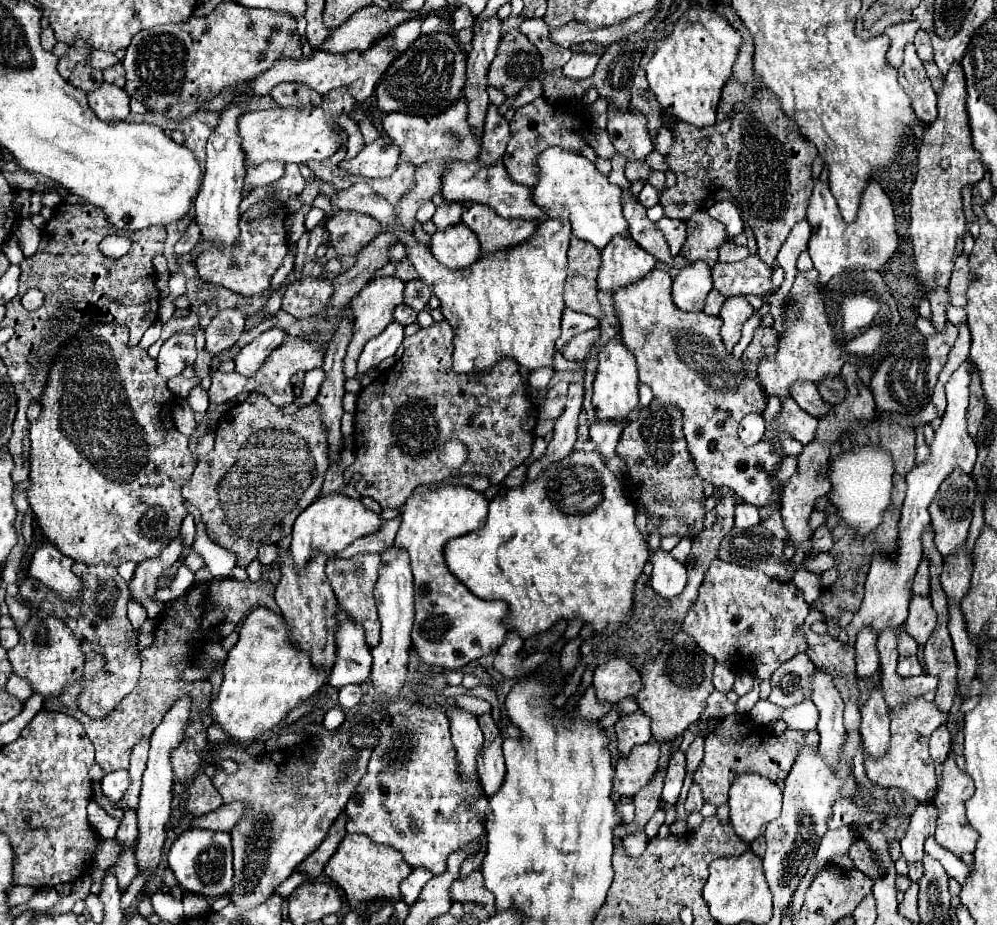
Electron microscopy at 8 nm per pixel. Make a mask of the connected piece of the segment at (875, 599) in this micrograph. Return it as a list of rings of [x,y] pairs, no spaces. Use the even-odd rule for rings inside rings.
[[[963,361],[957,371],[951,375],[951,379],[945,383],[945,393],[947,393],[947,409],[943,413],[941,425],[939,429],[935,429],[933,433],[933,441],[929,443],[929,457],[915,465],[909,473],[907,473],[907,497],[901,509],[901,521],[899,521],[899,553],[897,557],[887,557],[883,553],[873,555],[871,561],[871,569],[867,573],[867,581],[865,581],[865,597],[861,603],[861,609],[853,615],[853,621],[849,625],[849,643],[855,643],[857,633],[865,627],[873,629],[877,635],[885,629],[895,629],[899,625],[905,623],[907,619],[907,607],[911,601],[911,581],[915,577],[917,565],[923,557],[921,553],[921,531],[925,529],[925,525],[931,523],[929,517],[929,503],[933,501],[941,481],[955,471],[957,467],[965,473],[971,473],[975,459],[977,459],[977,447],[973,437],[969,437],[967,433],[967,419],[965,419],[965,411],[969,405],[969,383],[971,383],[971,363]]]

